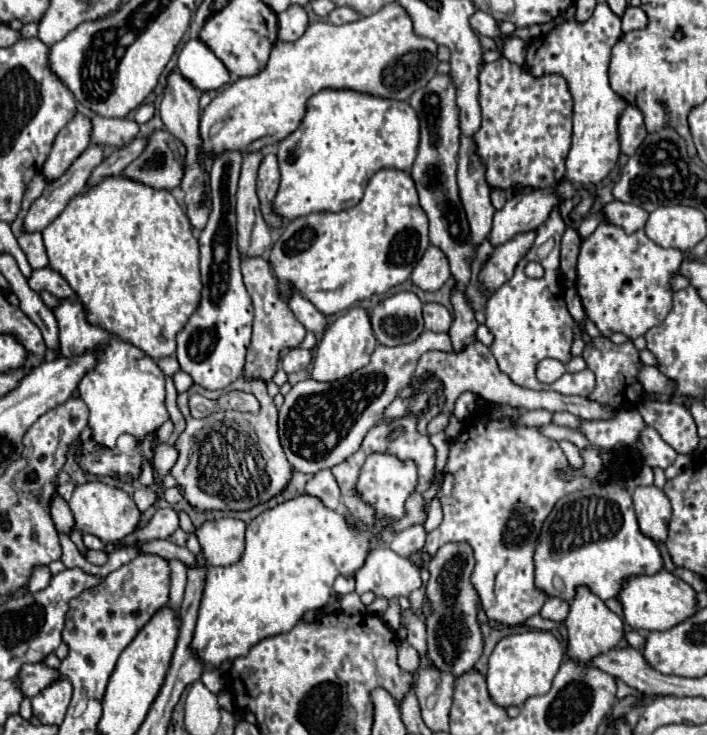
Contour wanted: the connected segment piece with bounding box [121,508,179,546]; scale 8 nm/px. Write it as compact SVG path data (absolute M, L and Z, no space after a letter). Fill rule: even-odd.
M159 508L145 528L137 528L137 532L133 532L131 536L125 536L125 540L121 540L121 544L133 546L135 542L169 538L177 528L179 528L177 512L173 508Z

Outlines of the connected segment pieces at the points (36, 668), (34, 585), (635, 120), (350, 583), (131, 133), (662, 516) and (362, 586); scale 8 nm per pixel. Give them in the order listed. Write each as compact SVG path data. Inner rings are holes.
M25 664L25 668L21 668L21 688L27 698L37 696L41 690L61 678L61 672L47 664Z
M39 564L39 566L35 566L33 572L31 572L29 590L31 590L31 592L41 590L41 588L45 588L45 586L49 584L49 580L51 580L51 572L49 572L49 568L43 566L43 564Z
M627 106L625 112L619 118L619 140L621 140L621 152L627 156L633 156L639 144L645 140L645 120L639 108Z
M339 576L333 584L333 594L339 594L339 596L345 596L353 590L355 590L355 580L345 580L343 576Z
M93 116L93 134L91 134L91 142L93 144L111 144L117 148L127 146L137 134L139 134L139 126L133 120L127 118L103 118L103 116Z
M637 486L633 492L633 504L641 532L663 542L667 538L667 522L671 516L671 504L665 492L657 486Z
M387 546L373 548L369 560L365 560L365 568L357 572L355 580L357 594L373 592L377 598L387 600L409 596L413 590L423 586L419 568Z

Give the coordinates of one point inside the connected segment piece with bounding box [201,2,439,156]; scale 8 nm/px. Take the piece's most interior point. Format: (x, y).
(380, 54)

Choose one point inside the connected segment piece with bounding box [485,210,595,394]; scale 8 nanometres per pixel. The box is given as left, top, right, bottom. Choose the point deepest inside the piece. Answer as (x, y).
(528, 317)

